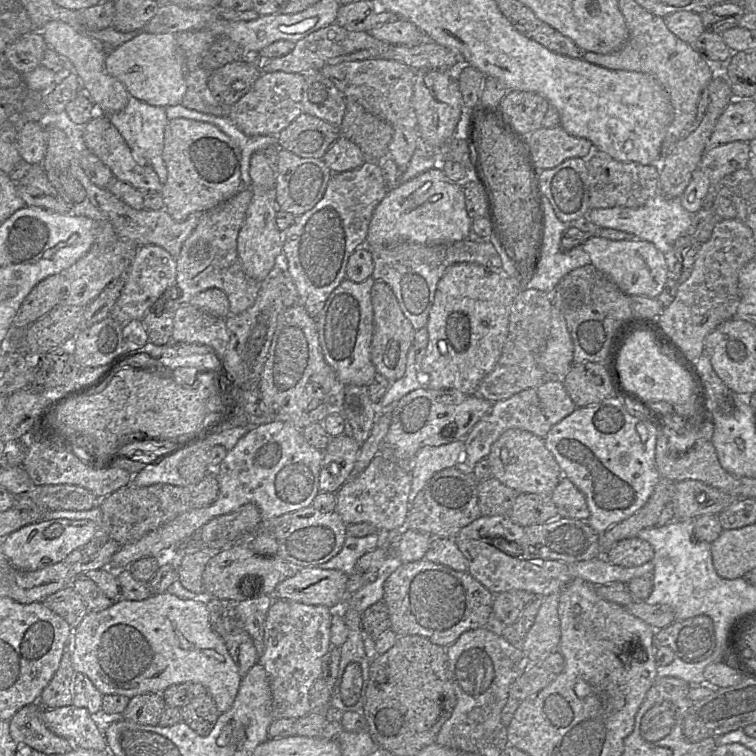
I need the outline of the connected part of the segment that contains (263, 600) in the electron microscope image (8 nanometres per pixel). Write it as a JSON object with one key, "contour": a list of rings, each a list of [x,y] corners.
{"contour":[[[271,595],[242,599],[233,604],[233,612],[241,627],[251,636],[258,657],[264,649],[264,626],[267,613],[274,601]]]}

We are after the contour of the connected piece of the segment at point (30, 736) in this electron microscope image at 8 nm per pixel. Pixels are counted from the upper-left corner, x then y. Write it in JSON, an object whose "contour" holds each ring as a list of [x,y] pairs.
{"contour":[[[33,703],[21,708],[10,720],[10,734],[18,744],[26,744],[47,755],[61,755],[75,747],[67,739],[53,733],[41,718],[43,707]]]}

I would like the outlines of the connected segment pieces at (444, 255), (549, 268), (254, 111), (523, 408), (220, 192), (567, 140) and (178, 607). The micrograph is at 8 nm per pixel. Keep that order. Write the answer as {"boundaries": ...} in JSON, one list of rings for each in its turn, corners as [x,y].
{"boundaries":[[[[464,239],[438,245],[417,242],[403,242],[396,246],[367,244],[367,247],[372,253],[374,262],[372,277],[375,280],[383,280],[391,287],[405,317],[416,331],[427,326],[438,282],[449,266],[469,262],[486,267],[502,267],[501,257],[488,239],[482,242]]],[[[546,197],[544,213],[546,224],[540,262],[535,276],[524,282],[523,288],[552,293],[565,275],[576,268],[591,264],[591,258],[583,244],[573,246],[572,237],[563,237],[569,222],[563,222],[557,217]]],[[[273,72],[262,74],[250,91],[229,108],[228,118],[248,136],[278,136],[303,112],[305,75]]],[[[528,388],[512,395],[510,398],[492,404],[489,414],[484,416],[464,440],[464,455],[458,462],[458,468],[464,474],[473,474],[475,465],[483,458],[487,458],[493,443],[508,429],[521,429],[544,438],[551,428],[551,424],[543,414],[536,388]]],[[[177,118],[165,128],[163,160],[167,181],[161,189],[165,210],[178,222],[194,212],[206,212],[242,188],[239,145],[213,124]]],[[[560,125],[543,128],[528,135],[536,165],[552,169],[570,158],[583,158],[592,152],[593,144],[586,138],[572,136]]],[[[168,591],[160,594],[153,594],[149,598],[141,601],[122,598],[105,610],[88,612],[81,623],[74,629],[74,638],[75,649],[72,653],[72,665],[74,670],[77,673],[83,673],[89,677],[103,695],[123,695],[131,699],[141,694],[162,693],[167,688],[177,684],[186,682],[199,683],[207,689],[207,693],[213,698],[219,711],[223,713],[232,706],[241,684],[242,677],[240,676],[237,665],[229,653],[226,641],[212,629],[206,599],[182,599]]]]}

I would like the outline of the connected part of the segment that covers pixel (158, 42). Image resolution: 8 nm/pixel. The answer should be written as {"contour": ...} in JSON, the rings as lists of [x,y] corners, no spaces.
{"contour":[[[143,32],[107,54],[105,68],[120,81],[129,95],[155,107],[177,106],[182,103],[187,86],[185,58],[174,34]]]}

